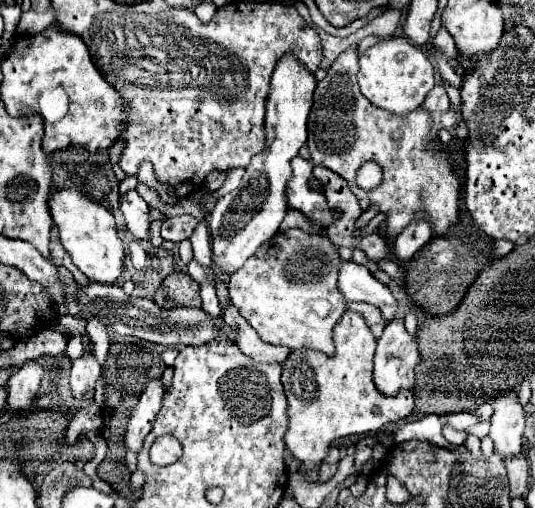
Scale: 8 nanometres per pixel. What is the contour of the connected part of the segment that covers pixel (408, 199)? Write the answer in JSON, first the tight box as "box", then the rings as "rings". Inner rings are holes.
{"box":[307,46,459,242],"rings":[[[353,46],[353,50],[341,54],[327,76],[317,82],[307,138],[311,160],[343,176],[359,200],[369,200],[379,206],[379,212],[387,216],[383,222],[387,242],[393,242],[411,222],[419,220],[429,222],[433,234],[441,236],[459,222],[459,176],[453,170],[449,152],[437,144],[431,134],[433,116],[425,108],[399,116],[373,106],[359,92],[357,60],[357,48]],[[397,130],[401,132],[399,140],[393,138]],[[367,160],[383,168],[383,182],[371,192],[363,192],[355,186],[355,172]]]}

